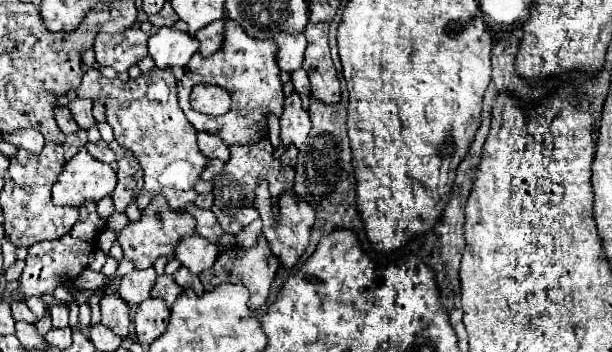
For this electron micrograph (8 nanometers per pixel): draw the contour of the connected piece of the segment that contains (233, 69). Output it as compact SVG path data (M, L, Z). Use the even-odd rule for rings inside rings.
M226 19L226 41L222 51L212 57L200 57L198 53L184 67L184 77L178 81L178 99L184 109L186 119L196 131L218 135L228 147L232 145L252 145L268 137L268 115L274 113L278 119L282 115L284 93L280 81L280 69L276 65L276 43L272 39L260 41L248 37L238 23ZM196 85L218 85L226 89L232 97L232 107L226 115L214 117L192 111L190 93Z

